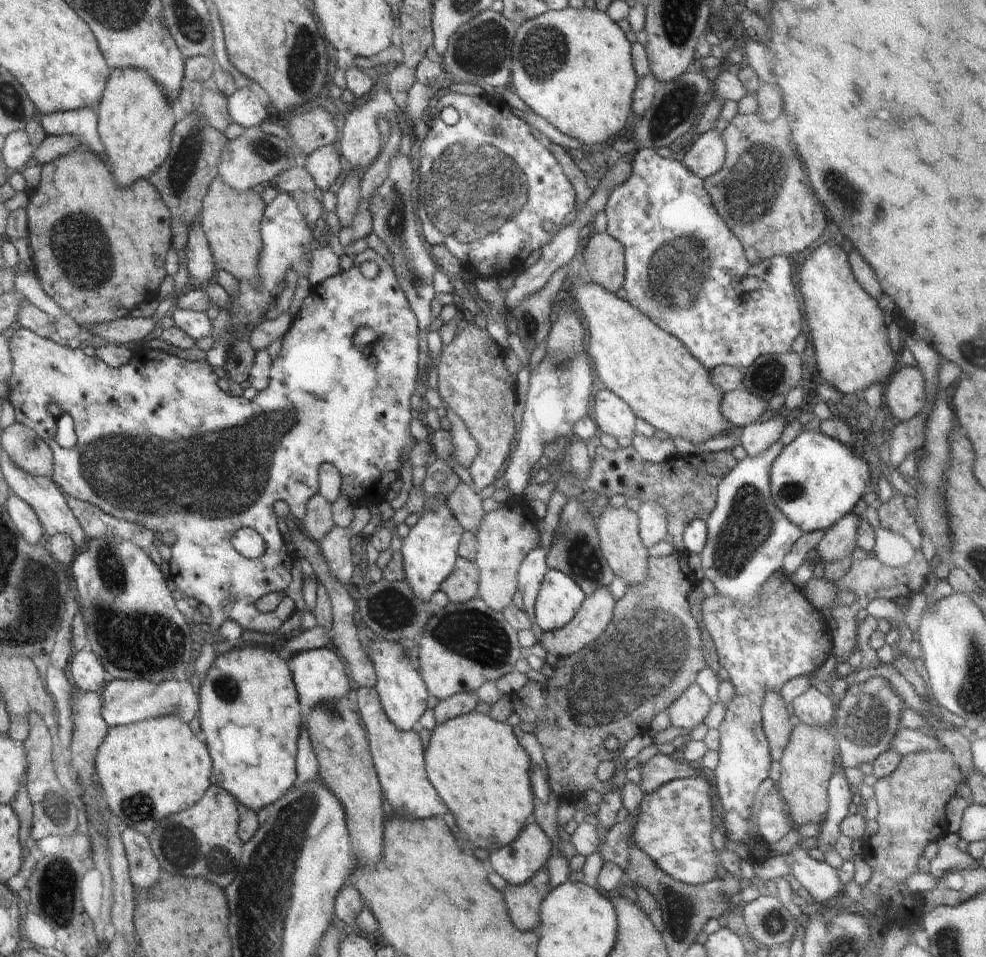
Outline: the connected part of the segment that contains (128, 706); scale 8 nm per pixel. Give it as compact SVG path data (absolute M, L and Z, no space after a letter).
M186 676L161 683L144 679L112 678L102 698L103 715L111 727L125 727L162 717L178 717L181 721L190 724L201 714L200 692L196 692L194 684Z

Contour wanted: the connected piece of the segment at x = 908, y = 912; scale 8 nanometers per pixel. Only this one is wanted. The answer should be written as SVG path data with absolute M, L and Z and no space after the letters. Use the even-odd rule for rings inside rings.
M938 747L903 755L892 774L877 779L873 784L874 798L878 804L875 820L879 829L873 837L863 841L862 854L872 868L868 889L871 894L881 897L888 925L901 928L916 926L923 906L919 895L907 886L906 879L920 871L917 859L928 842L942 838L940 833L944 826L940 822L946 819L946 804L956 794L956 788L966 782L967 778L952 753Z

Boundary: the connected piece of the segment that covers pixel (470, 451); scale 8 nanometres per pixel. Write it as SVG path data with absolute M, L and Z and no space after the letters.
M444 405L445 416L451 424L450 434L454 441L454 454L458 464L468 468L479 454L479 444L475 441L462 419L447 405Z

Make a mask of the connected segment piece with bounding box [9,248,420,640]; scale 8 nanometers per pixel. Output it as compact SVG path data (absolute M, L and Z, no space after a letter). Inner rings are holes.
M372 248L366 249L364 252L358 254L358 256L354 256L352 258L354 260L354 265L350 270L341 270L336 276L327 278L324 282L321 282L319 285L313 285L309 291L308 296L306 296L302 302L301 307L294 314L294 320L291 322L291 327L289 328L288 332L281 338L281 350L278 354L276 360L271 363L271 375L270 375L270 382L268 386L264 388L264 390L258 391L258 394L252 399L245 399L244 397L237 397L237 396L230 396L230 394L222 388L220 388L220 378L218 374L214 372L214 368L212 368L212 364L209 360L206 361L188 361L184 358L180 358L180 356L175 356L167 353L166 351L161 352L160 354L157 353L139 353L135 355L132 362L127 364L123 367L113 367L110 366L105 360L96 356L90 357L82 348L74 349L68 346L62 346L60 343L57 343L53 339L49 339L44 335L38 334L35 330L31 328L24 327L24 326L17 326L14 330L13 335L9 339L9 343L11 344L11 351L13 356L13 363L14 363L14 372L12 378L10 379L10 390L9 390L9 399L12 401L14 408L17 412L17 422L24 423L26 426L32 427L46 442L53 448L55 452L55 459L56 459L56 466L55 466L55 473L53 474L54 480L59 483L62 489L66 492L67 495L71 495L74 498L82 499L83 501L95 504L100 508L104 509L104 512L115 516L123 521L130 521L136 524L141 524L142 526L147 526L152 530L155 530L158 534L163 532L168 532L168 530L173 530L176 533L177 541L176 544L173 546L173 560L170 564L171 567L171 578L176 582L178 586L178 593L183 593L187 597L196 598L200 603L204 603L208 605L213 612L214 622L212 622L212 628L214 632L214 637L211 640L216 640L220 638L219 631L221 624L224 624L226 620L234 620L240 624L240 626L245 630L254 630L258 632L274 632L277 628L280 627L280 624L288 618L288 616L292 616L292 608L294 608L294 602L292 602L292 598L288 598L288 595L282 598L282 601L278 606L276 606L275 610L270 612L262 613L256 609L254 603L256 600L260 600L262 596L266 596L266 594L270 594L270 592L284 592L286 588L288 588L288 584L292 582L292 574L290 574L290 568L297 568L297 561L294 554L288 552L284 537L281 535L277 524L276 524L276 550L272 548L272 542L268 542L268 530L272 528L272 516L274 516L274 510L272 510L272 506L274 506L274 502L276 500L284 500L287 502L293 517L303 519L305 516L305 504L318 492L318 470L320 470L320 466L324 464L324 462L330 462L330 464L334 464L336 468L338 468L338 472L341 474L341 492L343 494L348 494L350 496L352 503L354 506L370 506L372 504L376 504L376 502L380 502L382 498L384 498L384 494L386 494L386 490L388 490L388 486L396 480L396 476L398 476L398 472L400 472L400 468L402 468L402 458L400 458L400 452L402 450L406 450L408 446L410 446L410 434L408 434L408 424L410 424L410 398L412 398L412 394L414 394L414 382L416 382L416 374L418 374L418 324L416 324L416 318L410 318L410 303L407 301L407 298L404 298L404 294L402 294L402 290L398 290L398 282L396 282L396 278L394 278L394 270L392 270L392 266L386 262L377 252L374 252ZM366 260L372 260L372 262L376 262L378 264L379 272L374 276L372 279L368 279L362 275L360 271L360 264ZM361 326L370 327L372 330L375 330L378 335L378 342L374 344L372 347L372 352L368 356L365 354L361 354L360 350L354 346L353 336L356 332L357 328ZM368 358L376 358L376 363L368 363ZM52 402L58 402L63 406L66 412L68 412L73 418L75 422L75 430L78 438L77 445L72 448L63 448L62 444L56 440L58 438L58 419L54 418L52 414L50 414L50 404ZM244 526L253 527L262 538L264 538L264 542L266 545L266 554L257 559L251 559L244 557L244 554L241 554L238 550L240 550L240 530L244 530Z

